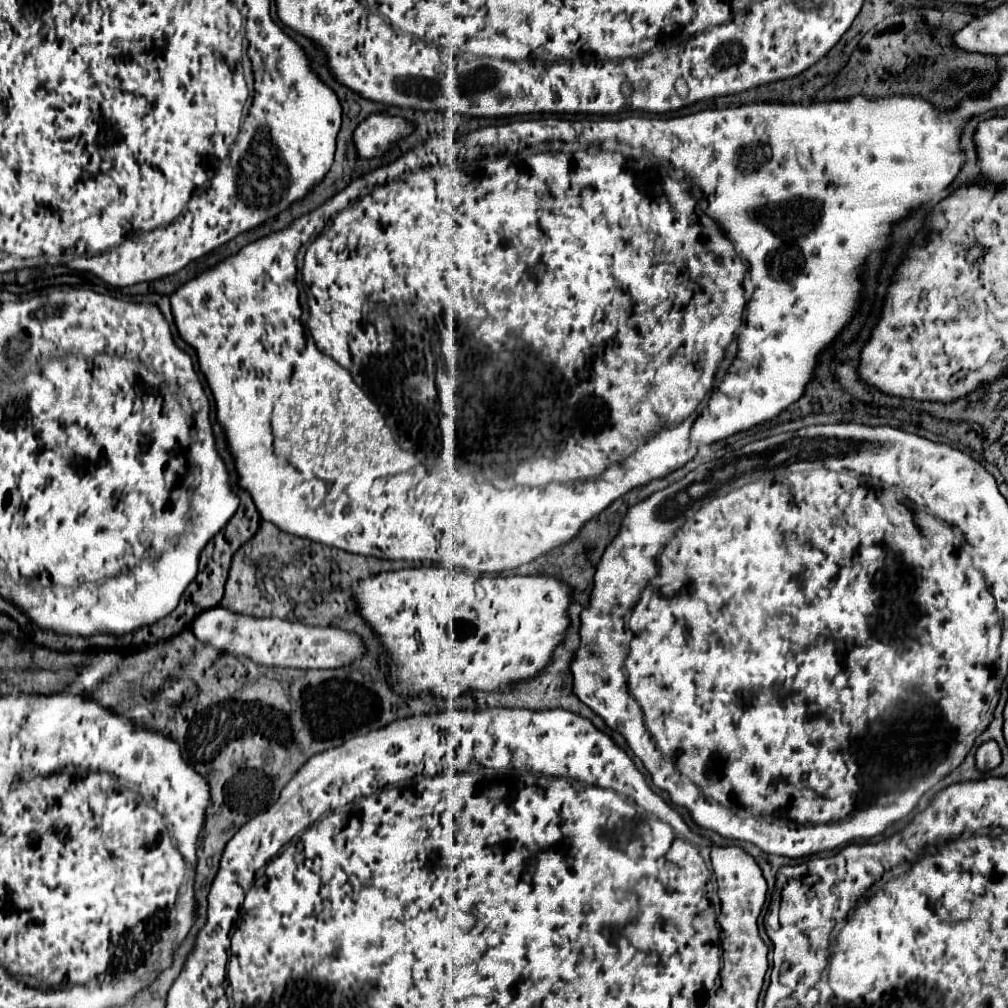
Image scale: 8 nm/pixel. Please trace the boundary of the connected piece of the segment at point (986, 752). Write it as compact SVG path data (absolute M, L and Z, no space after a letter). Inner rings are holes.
M986 741L986 743L982 743L978 747L978 751L976 751L976 767L978 767L978 771L988 773L994 767L998 767L1000 761L1002 761L1000 759L1000 747L998 747L996 741Z

